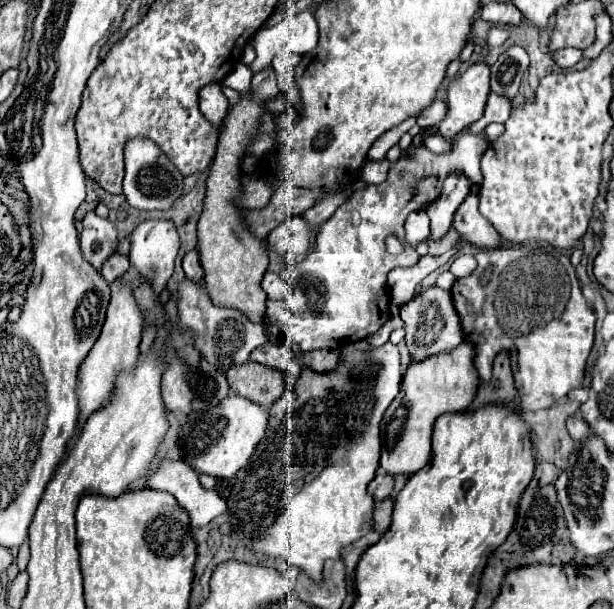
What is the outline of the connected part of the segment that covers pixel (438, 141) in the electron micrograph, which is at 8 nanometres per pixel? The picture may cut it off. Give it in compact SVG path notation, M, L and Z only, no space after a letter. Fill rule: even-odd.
M427 135L423 145L431 151L431 153L447 153L451 149L451 143L447 139L443 139L441 135Z

